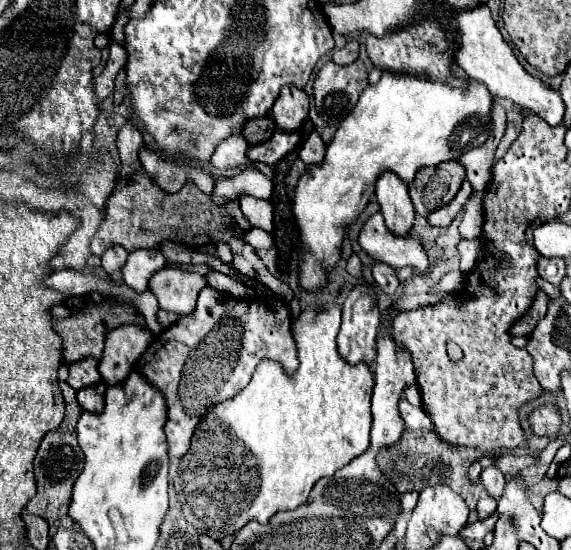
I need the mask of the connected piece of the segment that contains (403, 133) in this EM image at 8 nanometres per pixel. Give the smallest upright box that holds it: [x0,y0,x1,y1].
[292,66,492,292]

